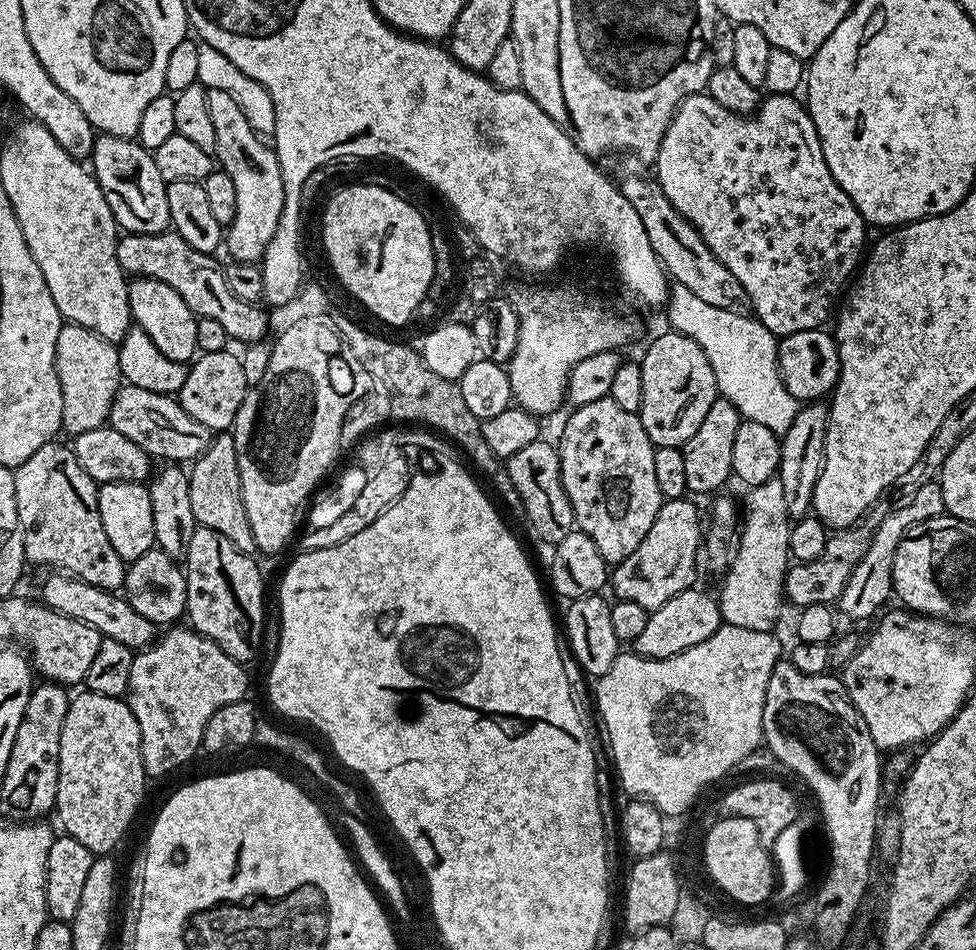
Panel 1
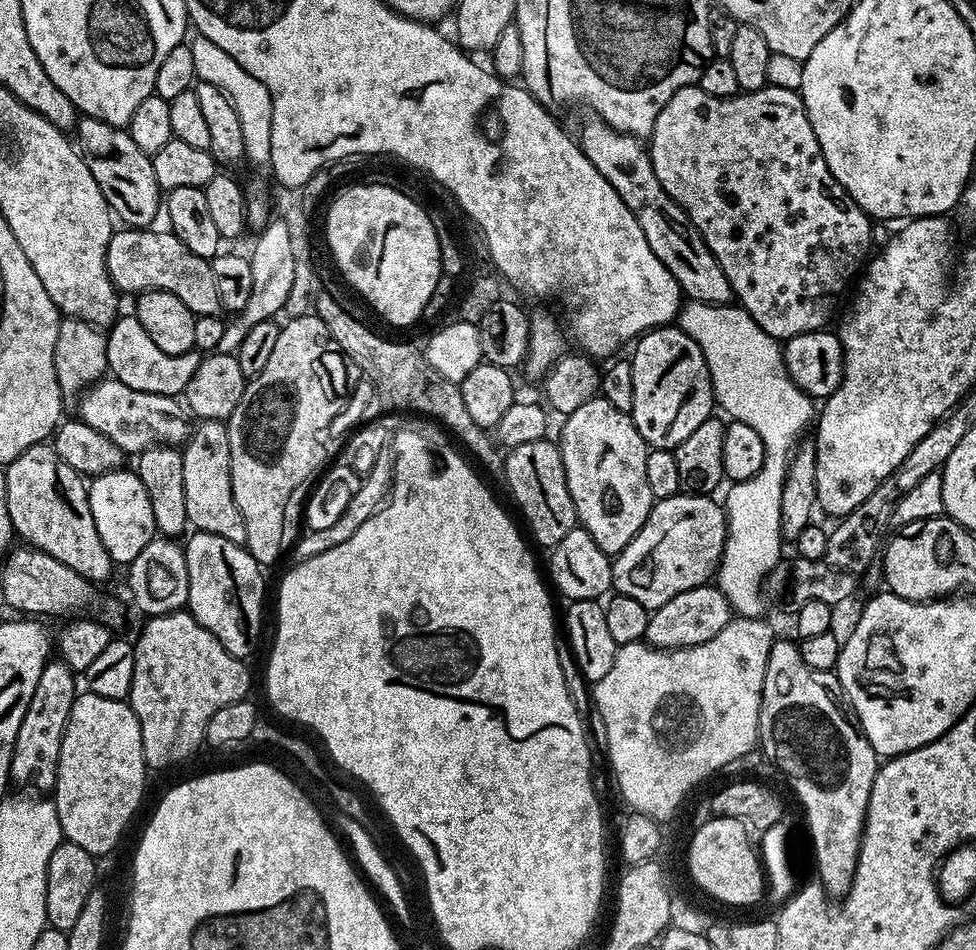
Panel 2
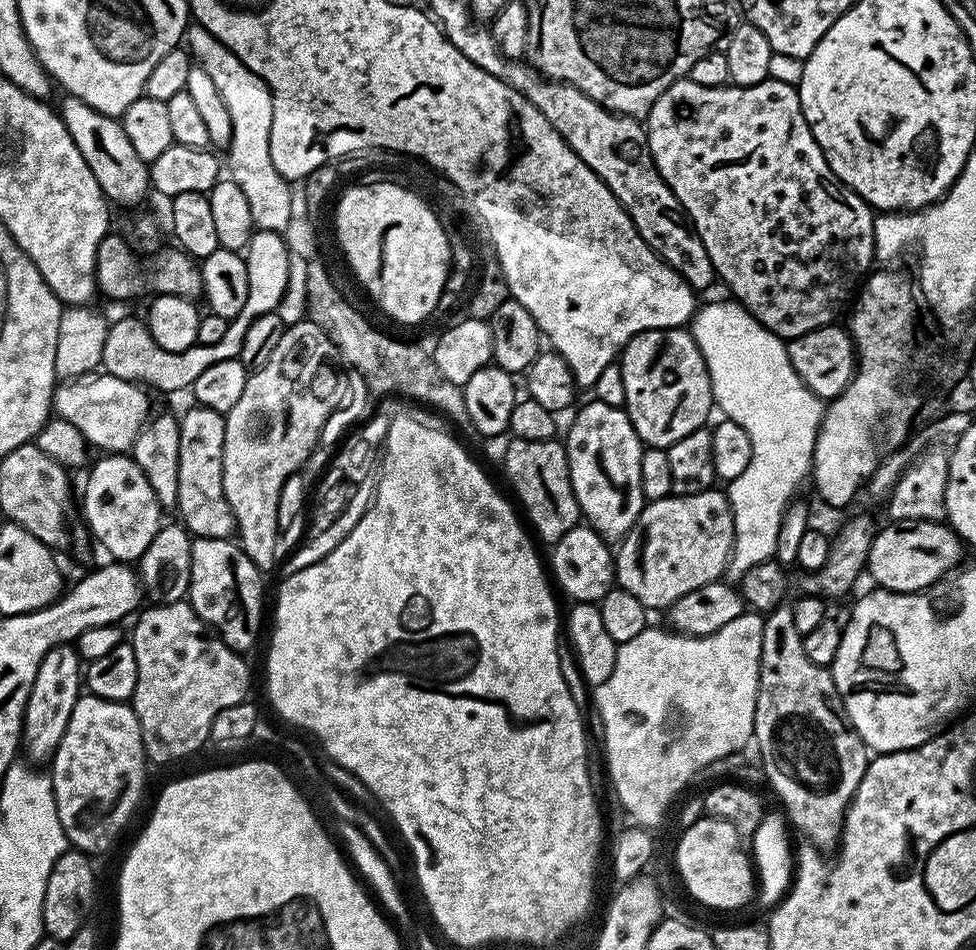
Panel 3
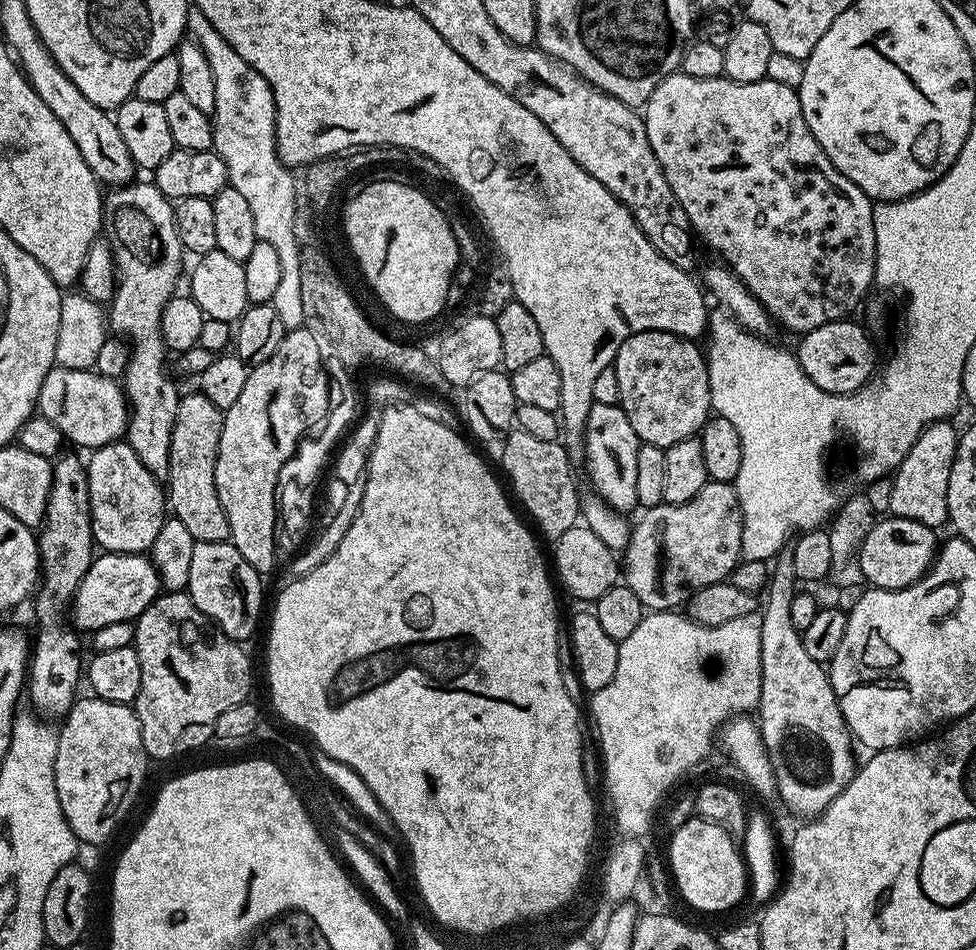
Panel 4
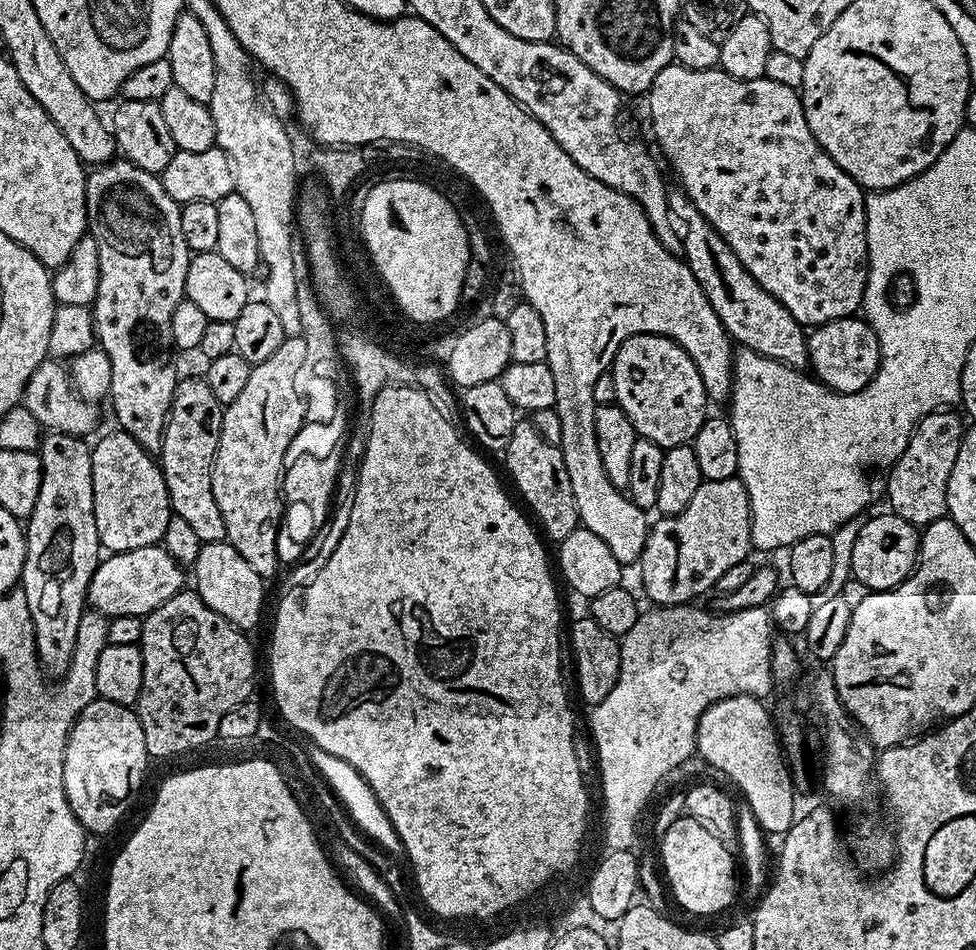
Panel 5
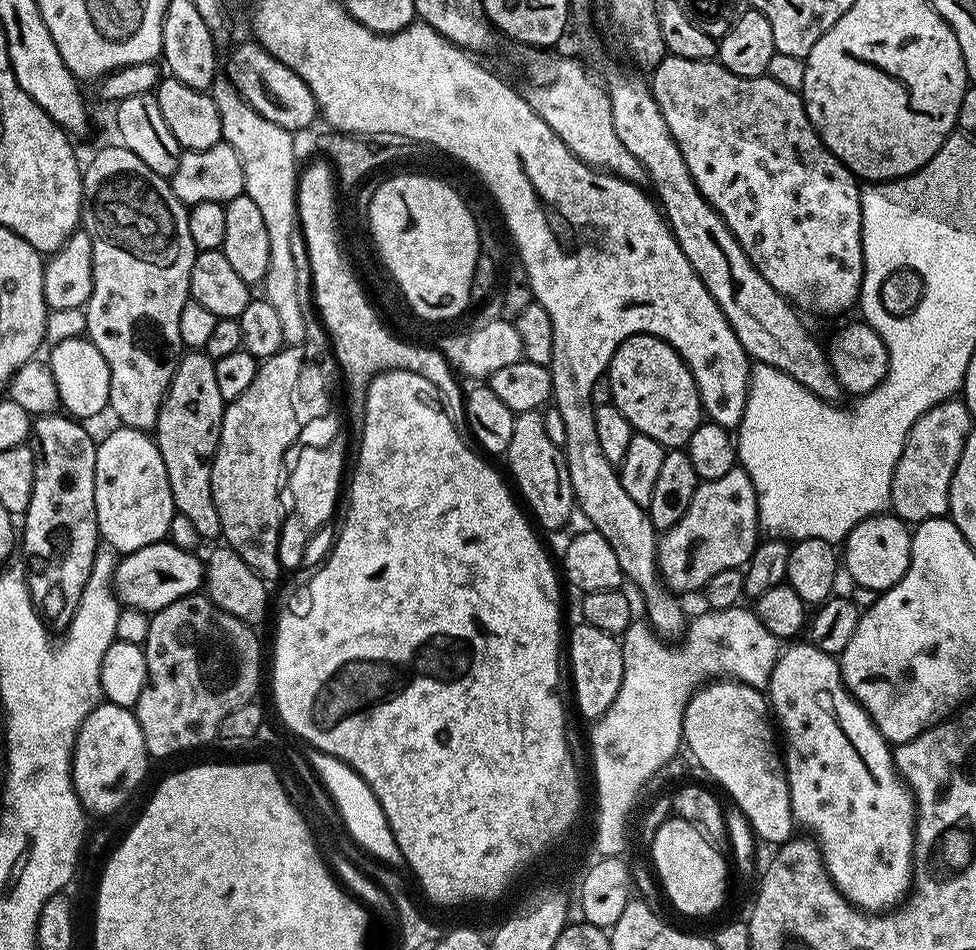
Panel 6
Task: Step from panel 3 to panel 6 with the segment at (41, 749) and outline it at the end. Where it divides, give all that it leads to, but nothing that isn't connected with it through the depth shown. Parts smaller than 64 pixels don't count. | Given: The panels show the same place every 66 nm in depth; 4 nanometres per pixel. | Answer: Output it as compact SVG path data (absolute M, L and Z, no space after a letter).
M68 414L38 416L32 421L30 447L34 454L34 490L30 494L30 506L22 517L22 567L26 573L32 605L52 630L67 628L74 618L78 602L82 598L82 590L90 578L92 563L102 542L94 506L97 441L92 440L91 434L83 426L85 425L79 419Z

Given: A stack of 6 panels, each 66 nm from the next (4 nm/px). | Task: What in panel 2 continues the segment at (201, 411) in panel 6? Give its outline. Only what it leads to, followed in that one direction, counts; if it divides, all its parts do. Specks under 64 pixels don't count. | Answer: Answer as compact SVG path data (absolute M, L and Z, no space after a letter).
M201 420L182 448L182 487L186 493L186 518L197 532L218 534L235 544L244 544L246 526L230 482L230 438L223 420Z

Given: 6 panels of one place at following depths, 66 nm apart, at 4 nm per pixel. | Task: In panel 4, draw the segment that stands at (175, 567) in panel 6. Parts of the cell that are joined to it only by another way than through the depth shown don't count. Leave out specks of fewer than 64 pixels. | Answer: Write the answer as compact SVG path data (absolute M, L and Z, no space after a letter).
M104 552L92 561L90 570L82 578L78 590L72 595L70 620L81 633L91 634L113 622L136 621L161 595L162 585L156 567L147 555L134 552Z

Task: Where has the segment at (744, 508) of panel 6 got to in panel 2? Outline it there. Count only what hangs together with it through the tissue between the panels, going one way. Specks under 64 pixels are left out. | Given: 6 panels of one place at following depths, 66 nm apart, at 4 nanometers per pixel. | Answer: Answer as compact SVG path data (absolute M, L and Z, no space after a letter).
M681 494L655 501L638 534L630 538L628 545L612 560L612 586L619 595L629 596L642 602L649 610L666 606L670 598L694 590L694 586L709 583L720 567L724 539L728 533L728 522L723 507L715 504L712 496Z

